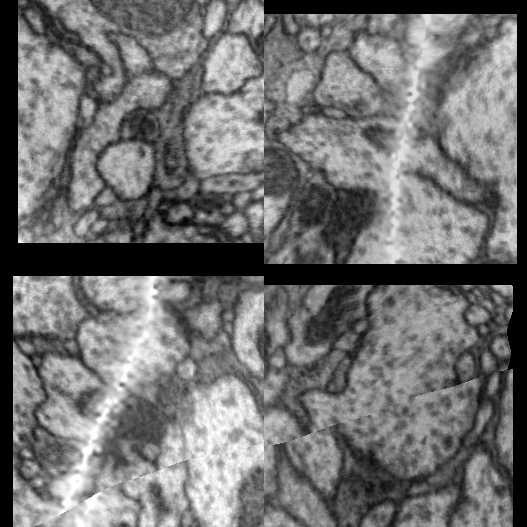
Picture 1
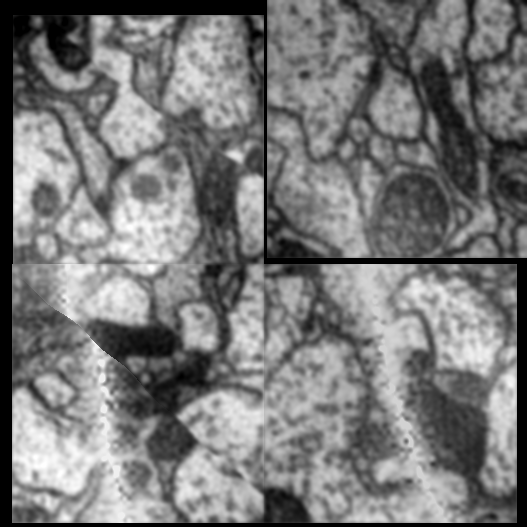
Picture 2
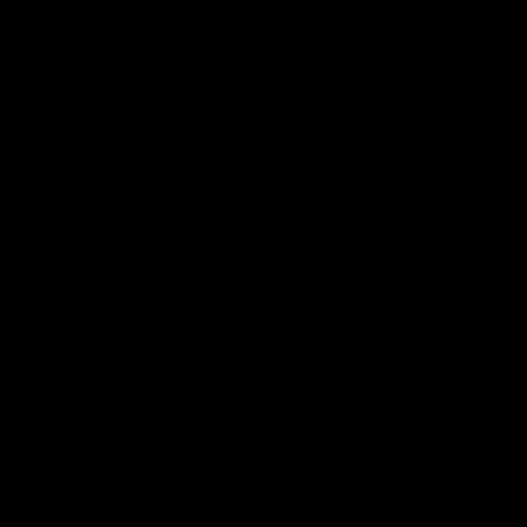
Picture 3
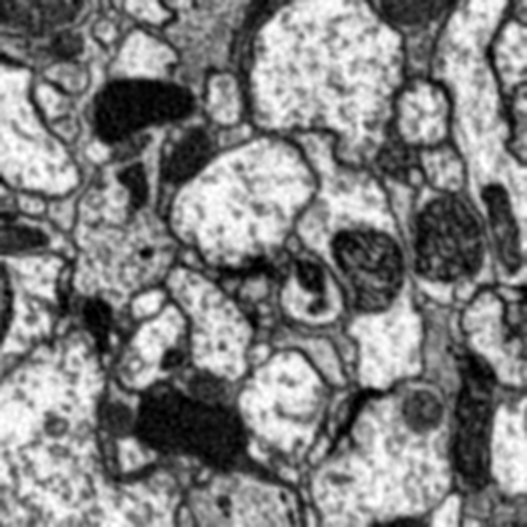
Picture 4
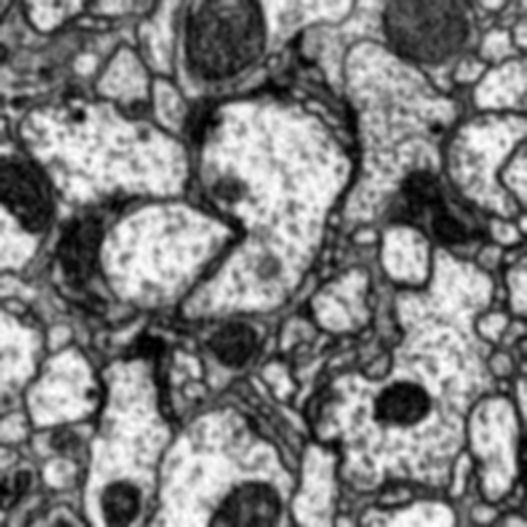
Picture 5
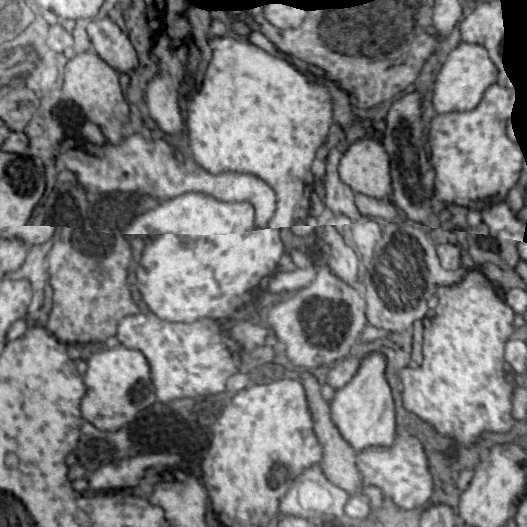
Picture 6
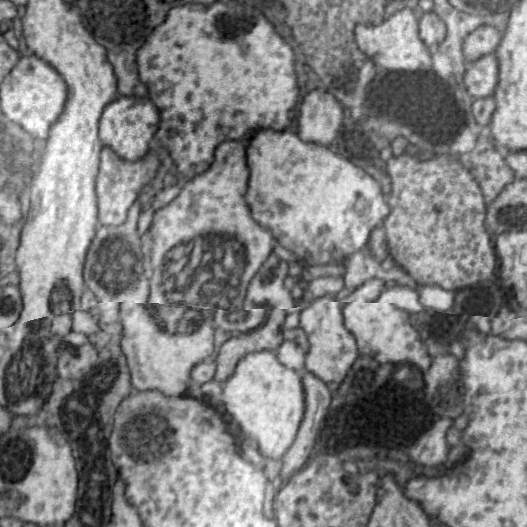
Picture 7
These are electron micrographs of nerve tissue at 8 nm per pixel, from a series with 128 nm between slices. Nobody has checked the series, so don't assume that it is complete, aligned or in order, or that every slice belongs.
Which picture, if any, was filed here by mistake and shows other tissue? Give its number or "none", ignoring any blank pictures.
none

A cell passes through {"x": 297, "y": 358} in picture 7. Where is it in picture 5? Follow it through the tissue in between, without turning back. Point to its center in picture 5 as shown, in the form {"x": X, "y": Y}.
{"x": 195, "y": 390}

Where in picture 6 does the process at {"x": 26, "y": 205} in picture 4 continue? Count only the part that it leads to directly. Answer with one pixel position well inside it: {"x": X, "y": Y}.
{"x": 7, "y": 256}

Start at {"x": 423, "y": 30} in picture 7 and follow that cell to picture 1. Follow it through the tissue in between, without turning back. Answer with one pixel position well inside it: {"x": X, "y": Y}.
{"x": 310, "y": 39}

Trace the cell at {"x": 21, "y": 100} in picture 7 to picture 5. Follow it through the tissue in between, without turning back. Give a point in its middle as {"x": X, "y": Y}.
{"x": 516, "y": 87}

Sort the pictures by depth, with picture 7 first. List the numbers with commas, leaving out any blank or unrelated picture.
7, 4, 2, 6, 1, 5

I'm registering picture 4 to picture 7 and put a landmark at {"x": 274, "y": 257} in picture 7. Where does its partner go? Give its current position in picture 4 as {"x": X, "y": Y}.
{"x": 293, "y": 249}

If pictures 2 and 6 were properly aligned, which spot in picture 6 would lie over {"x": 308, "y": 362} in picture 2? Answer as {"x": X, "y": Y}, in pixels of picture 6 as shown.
{"x": 20, "y": 366}

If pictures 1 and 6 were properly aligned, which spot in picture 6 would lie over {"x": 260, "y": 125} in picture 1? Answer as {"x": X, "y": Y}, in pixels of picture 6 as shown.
{"x": 488, "y": 147}

